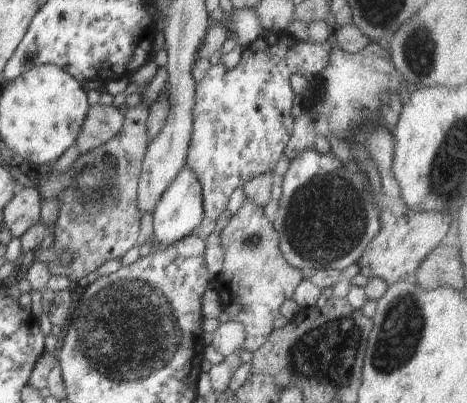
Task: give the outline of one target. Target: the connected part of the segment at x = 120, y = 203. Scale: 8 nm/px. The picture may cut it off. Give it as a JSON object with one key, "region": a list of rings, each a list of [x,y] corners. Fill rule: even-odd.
{"region":[[[144,101],[141,102],[124,112],[126,119],[120,135],[79,157],[66,171],[58,175],[50,171],[38,187],[43,201],[59,200],[58,220],[54,227],[54,252],[35,251],[32,258],[36,263],[44,263],[50,276],[67,277],[75,285],[107,261],[122,259],[129,249],[137,245],[141,220],[136,199],[138,181],[151,142],[147,129],[149,108]],[[63,251],[70,251],[75,256],[72,264],[58,263],[57,254]]]}

